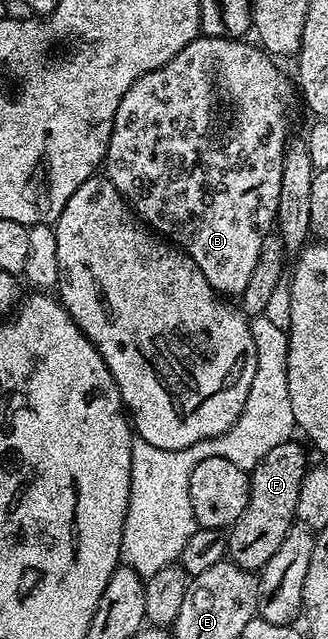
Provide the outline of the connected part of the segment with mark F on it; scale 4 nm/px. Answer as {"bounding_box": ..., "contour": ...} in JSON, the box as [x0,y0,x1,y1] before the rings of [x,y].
{"bounding_box":[228,440,308,572],"contour":[[[291,440],[276,444],[260,464],[249,471],[250,495],[244,512],[228,530],[228,558],[240,568],[251,572],[261,571],[272,560],[276,548],[284,544],[290,527],[296,522],[296,504],[300,500],[300,484],[308,469],[306,454]]]}

